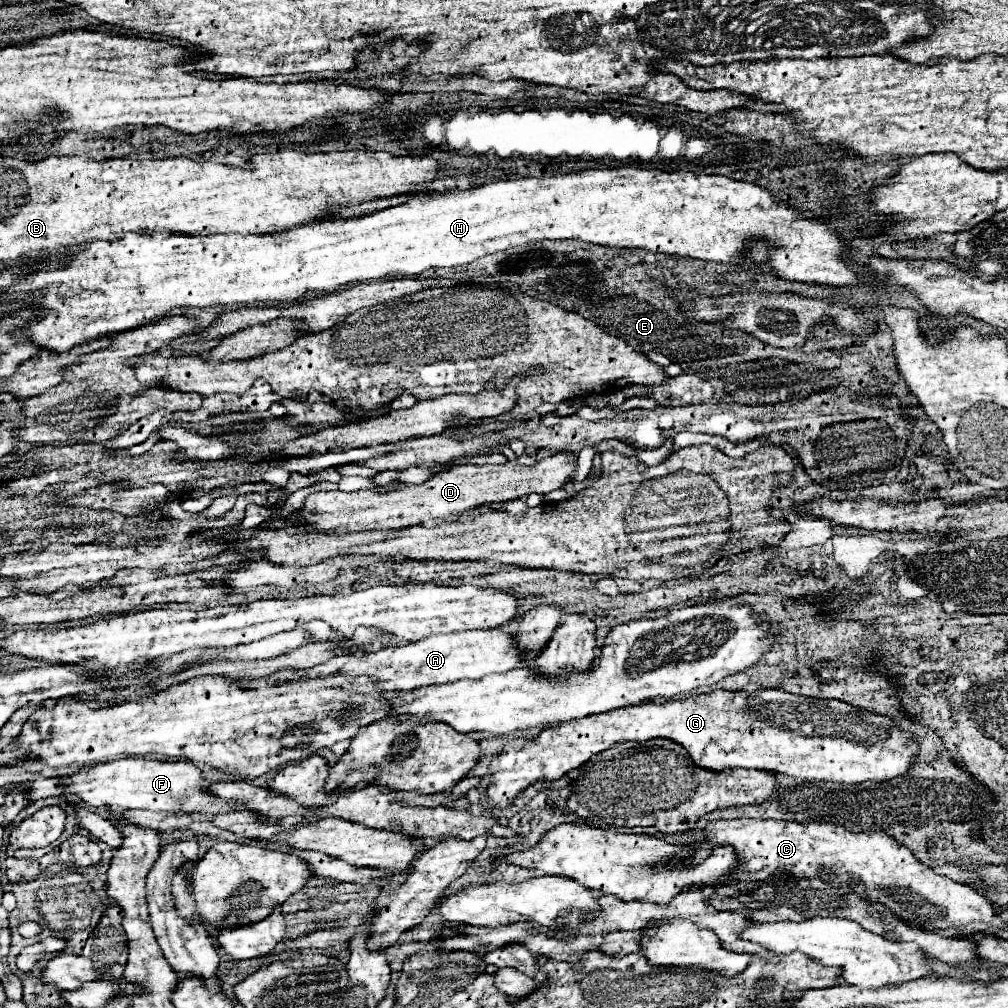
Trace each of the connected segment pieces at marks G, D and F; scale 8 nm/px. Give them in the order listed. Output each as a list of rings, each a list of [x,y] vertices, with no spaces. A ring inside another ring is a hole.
[[[715,690],[709,694],[691,696],[685,700],[669,702],[647,702],[643,706],[625,706],[597,716],[585,716],[579,720],[563,722],[557,728],[545,728],[537,740],[515,738],[509,740],[503,752],[491,762],[491,786],[487,796],[493,806],[509,806],[517,792],[527,788],[537,780],[557,780],[569,770],[575,770],[589,762],[595,754],[619,744],[619,742],[647,742],[651,738],[667,738],[681,744],[689,754],[695,766],[707,770],[725,770],[725,768],[757,768],[769,772],[781,772],[801,780],[829,780],[855,784],[865,780],[889,780],[907,772],[911,758],[915,756],[917,742],[909,742],[909,734],[899,730],[889,716],[867,714],[865,710],[855,710],[847,702],[821,700],[821,698],[803,698],[787,694],[783,690],[757,690],[757,692],[729,692]]]
[[[557,454],[545,460],[537,460],[533,466],[519,466],[517,462],[505,462],[501,466],[453,466],[445,472],[431,476],[423,484],[403,484],[387,492],[359,490],[318,491],[305,499],[300,509],[307,514],[305,531],[351,532],[351,530],[385,530],[385,528],[405,528],[413,524],[431,526],[431,520],[447,518],[449,514],[461,514],[477,506],[489,506],[507,502],[513,498],[527,496],[531,492],[547,494],[561,488],[567,476],[577,468],[575,454]]]
[[[123,758],[115,762],[97,764],[91,768],[79,768],[61,778],[61,784],[69,794],[77,794],[87,806],[111,806],[117,810],[145,808],[145,810],[183,810],[201,814],[223,814],[235,806],[219,802],[219,798],[207,796],[207,784],[201,770],[191,762],[159,762],[145,758]]]

